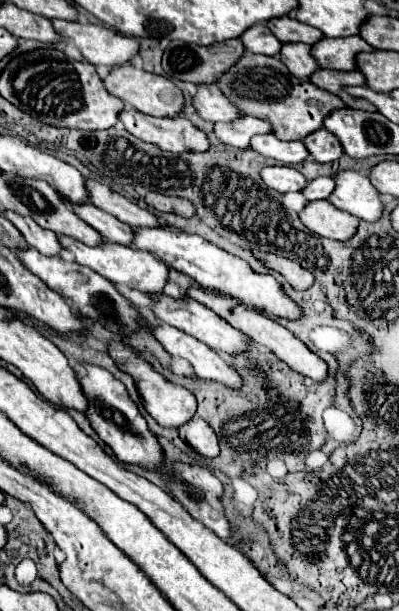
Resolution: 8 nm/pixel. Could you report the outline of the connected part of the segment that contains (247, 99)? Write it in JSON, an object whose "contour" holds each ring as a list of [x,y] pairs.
{"contour":[[[243,54],[227,72],[217,78],[215,84],[229,98],[229,102],[239,108],[241,116],[255,116],[269,122],[279,140],[303,140],[303,136],[323,126],[323,116],[345,106],[335,94],[317,88],[309,80],[295,78],[275,56]]]}

